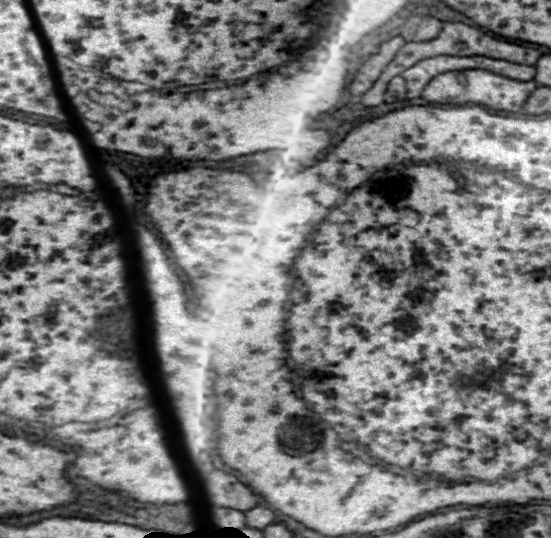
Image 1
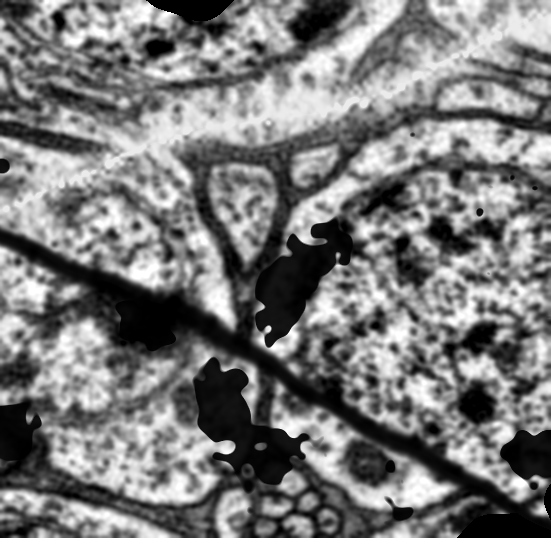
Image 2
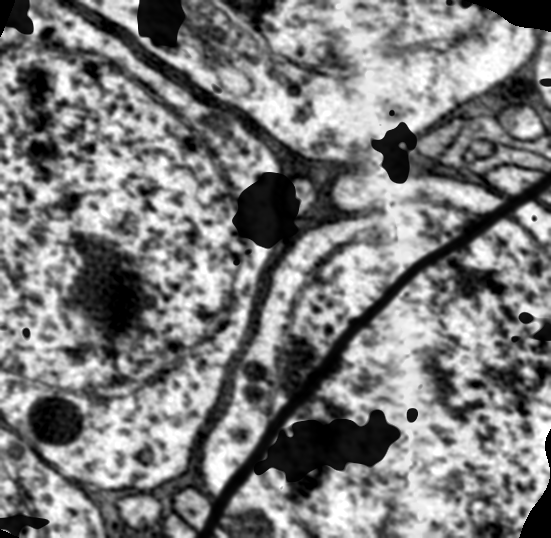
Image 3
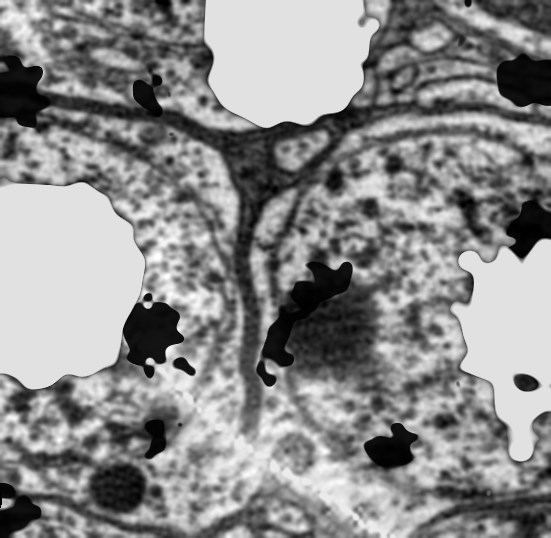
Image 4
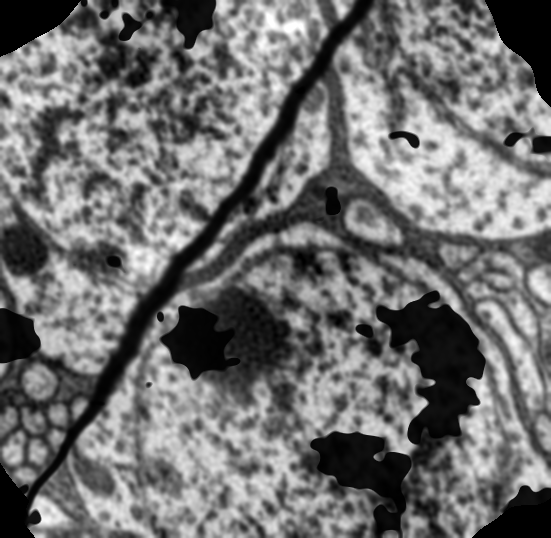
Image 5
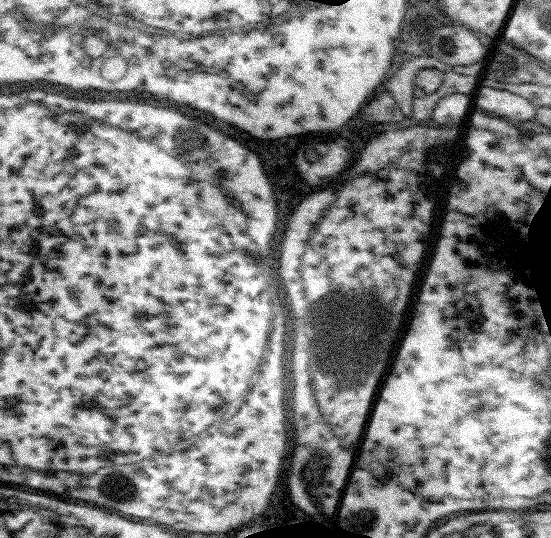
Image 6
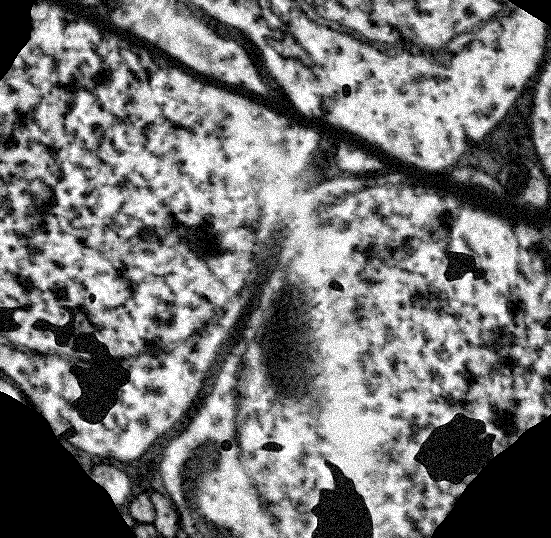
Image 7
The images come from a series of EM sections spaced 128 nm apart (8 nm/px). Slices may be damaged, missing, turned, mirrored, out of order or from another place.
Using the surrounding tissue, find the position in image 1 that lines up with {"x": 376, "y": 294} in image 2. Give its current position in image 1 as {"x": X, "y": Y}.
{"x": 363, "y": 276}

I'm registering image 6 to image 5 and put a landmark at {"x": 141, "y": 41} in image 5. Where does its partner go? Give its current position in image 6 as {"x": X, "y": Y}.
{"x": 2, "y": 274}

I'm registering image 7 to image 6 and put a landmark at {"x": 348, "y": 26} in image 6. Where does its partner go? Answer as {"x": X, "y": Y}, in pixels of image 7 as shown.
{"x": 448, "y": 102}

